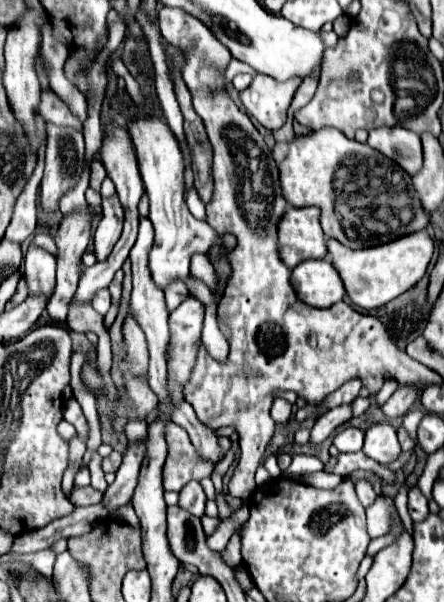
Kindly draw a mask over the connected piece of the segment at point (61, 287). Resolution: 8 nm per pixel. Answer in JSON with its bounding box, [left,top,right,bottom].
[46,207,100,325]

